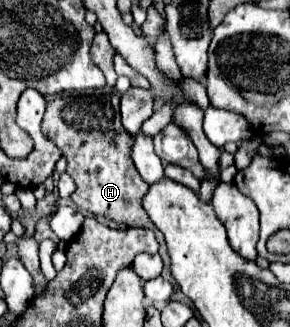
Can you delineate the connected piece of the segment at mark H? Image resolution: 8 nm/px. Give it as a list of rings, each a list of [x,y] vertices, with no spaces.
[[[80,94],[80,96],[56,96],[48,102],[42,120],[42,134],[50,138],[62,154],[68,158],[66,172],[74,178],[76,190],[70,196],[72,202],[94,216],[104,216],[118,224],[132,228],[148,228],[156,234],[160,242],[160,256],[170,266],[164,238],[160,230],[150,222],[142,208],[142,198],[148,186],[142,182],[132,158],[130,146],[134,146],[134,136],[126,134],[120,122],[120,96],[118,94]]]

